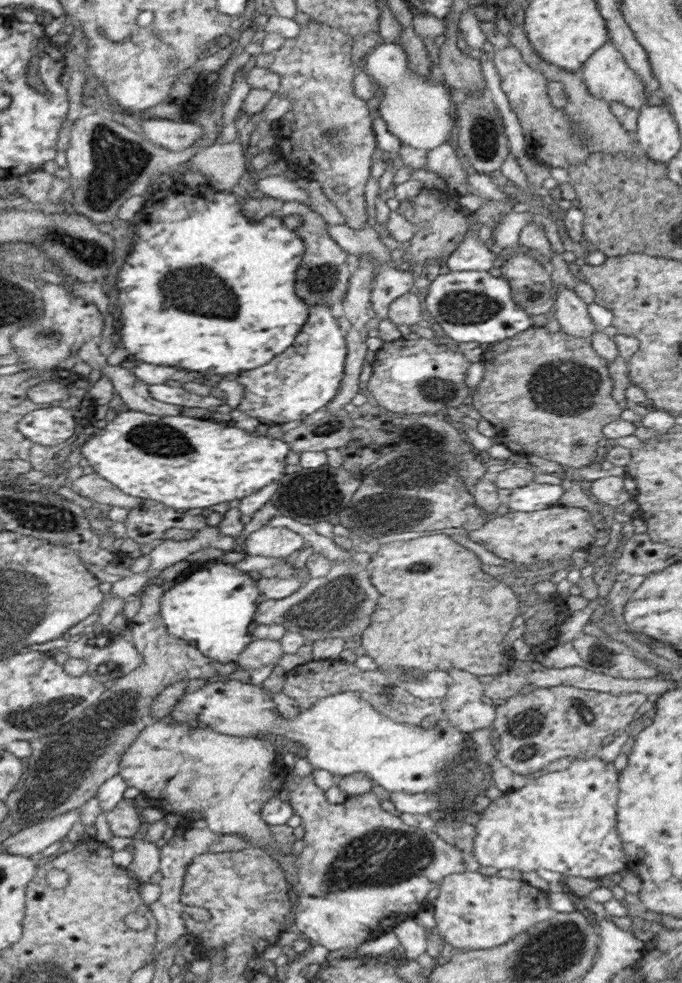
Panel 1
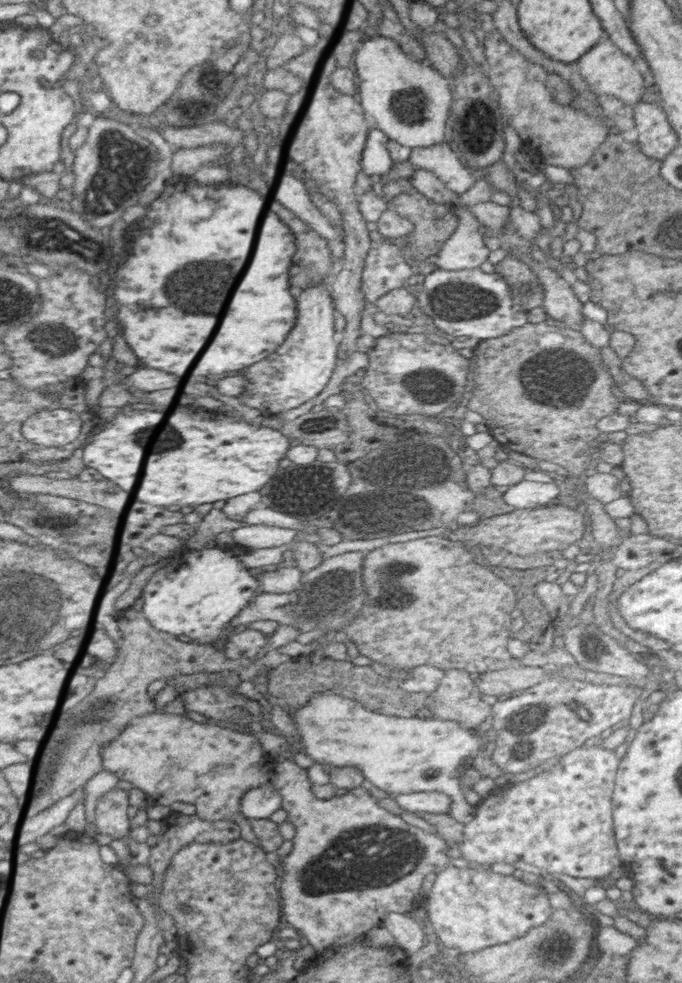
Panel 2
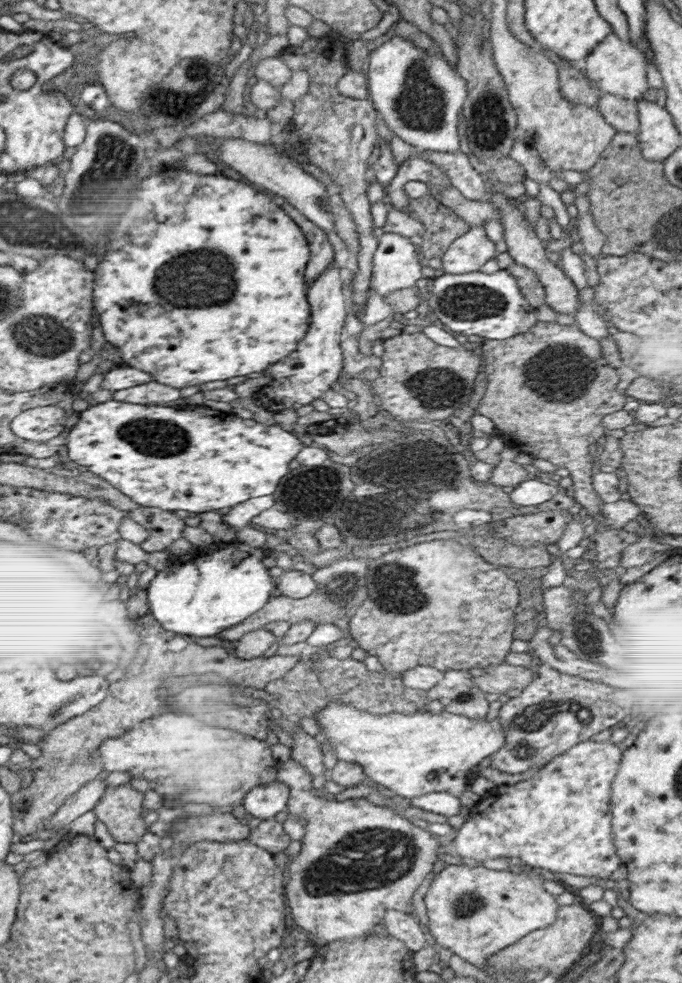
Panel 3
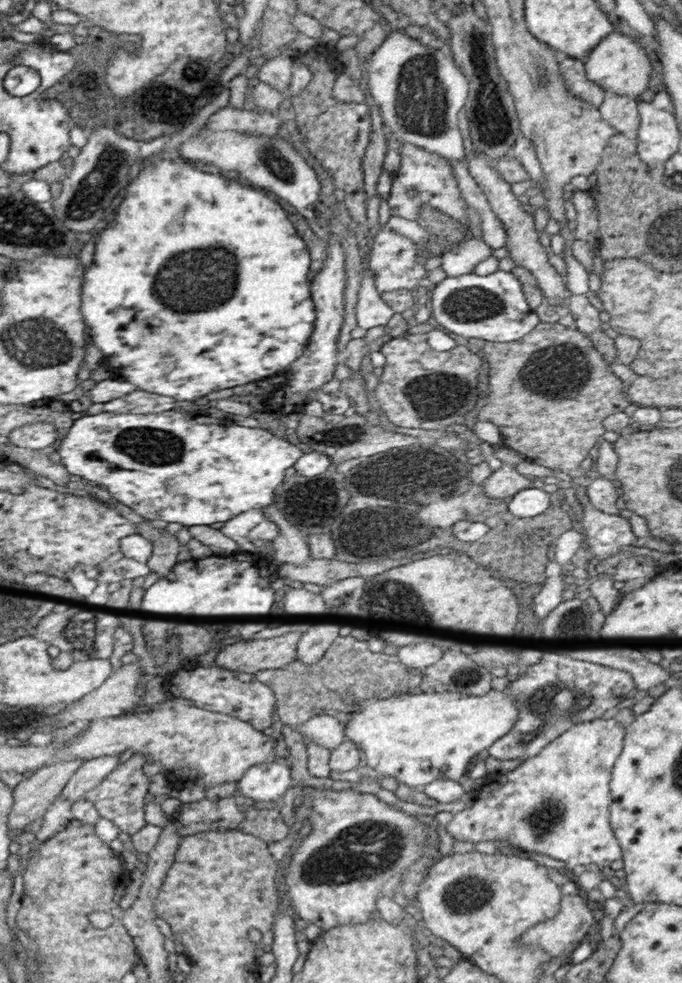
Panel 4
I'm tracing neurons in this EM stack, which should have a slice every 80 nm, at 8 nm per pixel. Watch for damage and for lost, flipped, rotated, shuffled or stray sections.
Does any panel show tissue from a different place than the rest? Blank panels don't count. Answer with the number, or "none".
none

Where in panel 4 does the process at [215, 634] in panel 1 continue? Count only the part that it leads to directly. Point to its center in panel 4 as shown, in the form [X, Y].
[204, 604]

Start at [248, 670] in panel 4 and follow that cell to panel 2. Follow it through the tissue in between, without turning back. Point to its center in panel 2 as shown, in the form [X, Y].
[60, 759]

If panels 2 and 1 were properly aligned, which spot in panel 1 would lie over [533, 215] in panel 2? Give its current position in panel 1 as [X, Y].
[539, 217]

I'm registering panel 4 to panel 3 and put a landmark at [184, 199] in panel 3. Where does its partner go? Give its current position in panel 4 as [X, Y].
[184, 204]

